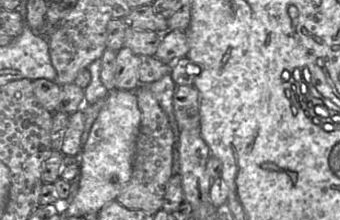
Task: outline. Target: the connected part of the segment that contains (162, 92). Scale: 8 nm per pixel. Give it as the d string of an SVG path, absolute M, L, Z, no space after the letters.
M170 74L163 76L160 80L150 84L142 84L150 90L154 98L159 103L161 109L167 115L171 130L174 136L173 149L172 149L172 173L173 175L179 174L178 171L178 136L180 136L180 129L176 122L173 112L173 95L176 84L171 78Z

